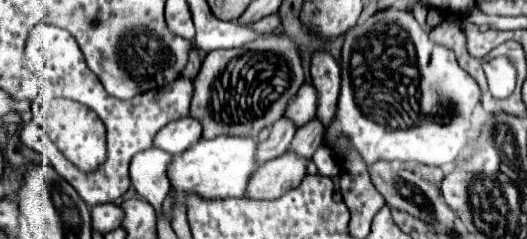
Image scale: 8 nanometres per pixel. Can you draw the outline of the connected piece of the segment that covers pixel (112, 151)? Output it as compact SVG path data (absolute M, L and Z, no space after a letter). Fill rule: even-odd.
M36 24L26 40L24 60L26 60L26 66L34 74L38 74L38 78L42 78L42 88L40 88L40 96L36 100L36 108L32 106L34 118L28 124L24 124L24 128L20 132L20 140L28 148L40 152L42 158L62 178L66 178L76 188L80 198L90 206L114 202L116 198L120 198L130 188L128 166L130 166L130 160L134 158L134 154L152 148L152 140L154 140L156 132L160 128L164 128L168 122L188 116L188 108L190 108L190 100L192 100L192 86L190 86L188 78L178 76L174 82L164 84L158 90L142 92L132 100L118 100L104 90L100 80L96 80L96 74L86 66L84 54L78 48L78 42L72 38L72 34L58 26ZM52 98L76 100L80 104L90 106L90 110L94 110L98 114L98 118L102 118L102 122L106 126L106 148L108 148L106 150L106 154L108 154L106 168L98 168L94 172L82 172L72 162L68 162L68 158L52 144L52 140L44 128L46 120L42 116L44 104L50 102Z

